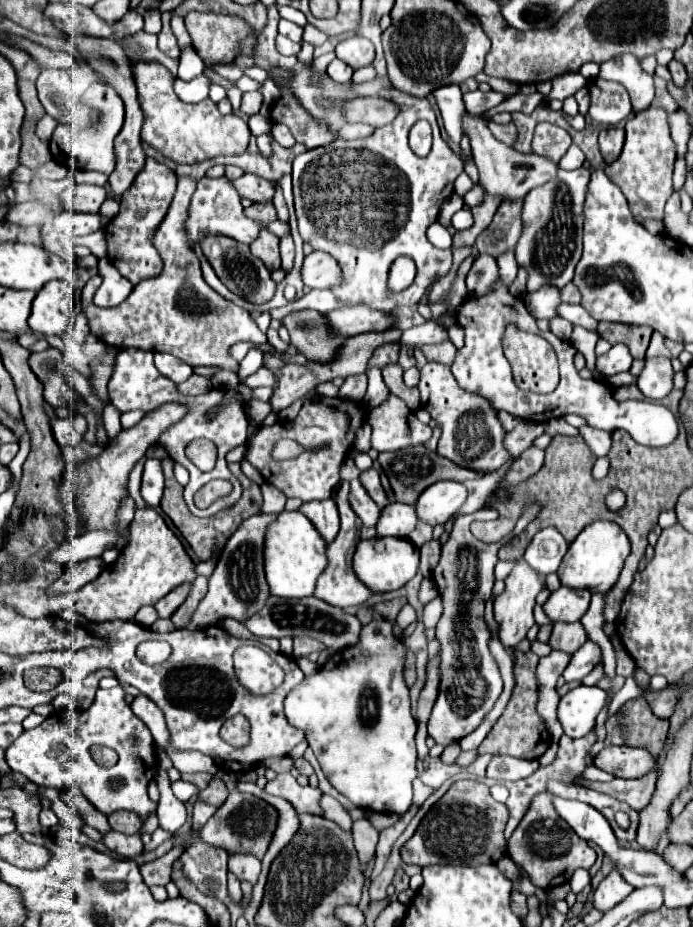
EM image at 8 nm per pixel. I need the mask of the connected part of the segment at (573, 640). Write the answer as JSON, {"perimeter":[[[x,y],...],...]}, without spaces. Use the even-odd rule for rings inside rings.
{"perimeter":[[[579,621],[575,623],[555,623],[549,645],[567,653],[575,653],[587,641],[587,633]]]}

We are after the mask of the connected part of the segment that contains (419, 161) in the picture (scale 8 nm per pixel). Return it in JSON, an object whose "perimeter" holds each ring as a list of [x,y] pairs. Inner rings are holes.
{"perimeter":[[[395,87],[381,89],[377,93],[379,99],[391,101],[399,107],[399,115],[393,123],[375,129],[373,135],[361,139],[363,151],[349,151],[351,155],[345,155],[345,151],[327,151],[327,145],[309,149],[295,157],[293,161],[293,195],[295,195],[295,211],[299,221],[299,233],[305,243],[309,243],[315,251],[329,253],[341,267],[341,283],[331,287],[333,295],[345,303],[345,305],[367,305],[371,309],[391,313],[395,307],[411,307],[417,305],[423,297],[425,287],[433,277],[443,277],[451,269],[451,251],[435,249],[429,241],[425,231],[431,223],[437,221],[439,205],[447,195],[453,193],[453,183],[457,175],[463,171],[461,159],[449,149],[449,145],[441,139],[439,127],[435,121],[435,111],[431,103],[423,97],[407,95]],[[425,119],[433,127],[433,147],[427,157],[417,157],[411,147],[407,145],[407,133],[413,127],[415,121]],[[407,255],[417,265],[417,277],[415,281],[399,295],[387,295],[385,283],[387,283],[387,271],[391,263],[399,257]]]}

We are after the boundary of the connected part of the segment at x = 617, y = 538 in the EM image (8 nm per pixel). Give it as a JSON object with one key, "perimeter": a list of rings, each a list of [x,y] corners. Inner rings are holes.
{"perimeter":[[[595,521],[595,523],[587,525],[577,535],[577,539],[569,545],[569,551],[563,557],[563,561],[557,569],[557,575],[559,575],[561,583],[567,587],[589,589],[591,593],[605,593],[615,585],[629,553],[631,553],[631,543],[629,543],[625,531],[617,523]]]}

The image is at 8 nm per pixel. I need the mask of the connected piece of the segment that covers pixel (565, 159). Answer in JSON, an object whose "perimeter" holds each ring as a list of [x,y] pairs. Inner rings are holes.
{"perimeter":[[[571,145],[571,147],[567,149],[567,153],[561,157],[559,167],[561,167],[561,169],[579,169],[579,167],[583,165],[583,161],[585,161],[583,151],[581,151],[577,145]]]}

